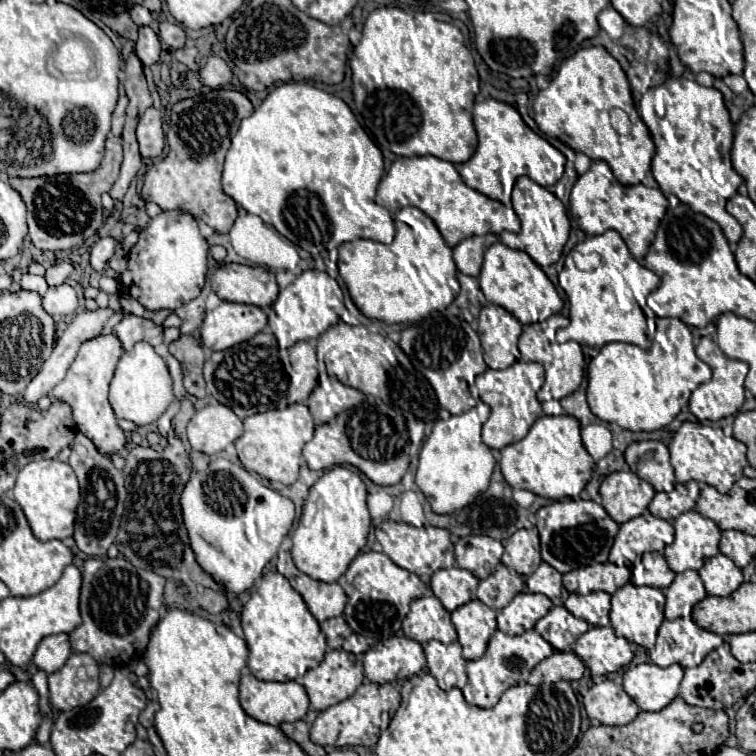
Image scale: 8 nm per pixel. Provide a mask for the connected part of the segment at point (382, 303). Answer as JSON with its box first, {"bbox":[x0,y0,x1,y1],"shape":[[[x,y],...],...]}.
{"bbox":[338,207,460,323],"shape":[[[405,207],[394,217],[396,234],[390,245],[370,241],[370,239],[358,239],[350,243],[342,243],[338,247],[338,271],[344,279],[348,293],[356,307],[370,319],[378,319],[384,323],[417,323],[428,317],[433,312],[441,312],[454,301],[456,293],[460,291],[456,276],[457,268],[452,259],[452,249],[442,239],[440,231],[436,229],[434,221],[424,215],[416,207]]]}

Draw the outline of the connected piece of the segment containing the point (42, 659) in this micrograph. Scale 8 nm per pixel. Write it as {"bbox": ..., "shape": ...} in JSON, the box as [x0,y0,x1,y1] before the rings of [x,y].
{"bbox":[34,633,72,673],"shape":[[[66,633],[50,635],[40,641],[34,653],[34,663],[46,673],[54,673],[68,661],[70,653],[72,653],[72,647],[70,647],[70,639]]]}

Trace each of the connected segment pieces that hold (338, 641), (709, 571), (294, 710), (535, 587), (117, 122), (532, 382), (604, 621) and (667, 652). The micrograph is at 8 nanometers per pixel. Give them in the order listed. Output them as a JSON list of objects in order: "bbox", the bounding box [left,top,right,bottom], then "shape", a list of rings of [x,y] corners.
[{"bbox":[320,617,352,649],"shape":[[[334,617],[334,619],[328,619],[324,623],[320,623],[326,639],[328,639],[328,647],[330,649],[340,649],[344,639],[350,637],[352,629],[348,627],[348,623],[344,621],[344,617]]]},{"bbox":[698,553,744,597],"shape":[[[722,553],[704,561],[704,565],[698,573],[702,577],[702,583],[708,591],[708,595],[718,595],[718,597],[730,595],[744,581],[742,571]]]},{"bbox":[240,675,308,725],"shape":[[[244,675],[240,679],[240,705],[250,717],[268,725],[280,725],[286,721],[292,723],[292,721],[304,719],[308,711],[308,695],[306,695],[306,689],[296,681],[284,681],[284,683],[260,681],[252,675]]]},{"bbox":[526,563,562,599],"shape":[[[542,563],[526,581],[528,589],[532,593],[542,593],[550,599],[556,599],[560,597],[560,591],[562,591],[562,575],[548,563]]]},{"bbox":[112,89,128,135],"shape":[[[122,89],[122,91],[120,91],[118,105],[116,105],[114,115],[112,115],[112,135],[120,135],[120,133],[122,133],[124,119],[126,119],[126,105],[128,105],[128,97],[126,97],[126,93],[124,93],[124,89]]]},{"bbox":[476,361,544,449],"shape":[[[518,361],[502,371],[486,369],[482,375],[476,377],[480,399],[492,409],[488,421],[482,425],[482,441],[490,449],[502,449],[510,443],[520,441],[528,433],[530,425],[544,415],[542,405],[536,399],[536,393],[542,387],[542,383],[544,383],[544,367],[524,361]]]},{"bbox":[564,591,610,627],"shape":[[[604,591],[588,593],[588,595],[572,593],[564,601],[564,607],[574,617],[584,619],[590,625],[596,625],[596,627],[608,627],[610,625],[610,619],[608,619],[608,613],[610,613],[610,595],[604,593]]]},{"bbox":[650,617,724,667],"shape":[[[691,617],[674,621],[666,619],[658,629],[658,641],[650,651],[650,659],[658,667],[668,667],[672,663],[678,663],[680,667],[696,667],[724,641],[722,635],[698,627]]]}]

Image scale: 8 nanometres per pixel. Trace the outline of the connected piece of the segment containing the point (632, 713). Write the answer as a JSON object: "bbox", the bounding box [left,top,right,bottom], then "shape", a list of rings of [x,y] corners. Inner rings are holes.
{"bbox":[584,679,640,725],"shape":[[[610,679],[588,689],[584,695],[584,709],[590,719],[596,719],[602,725],[628,725],[640,711],[622,685],[616,685]]]}

